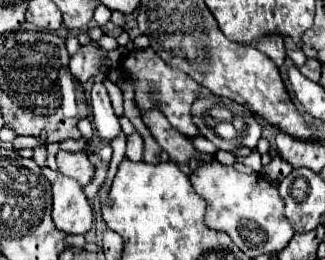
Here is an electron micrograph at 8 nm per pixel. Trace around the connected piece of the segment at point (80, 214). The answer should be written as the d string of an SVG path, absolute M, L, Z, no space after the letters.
M58 175L58 179L52 183L52 199L52 219L58 229L70 235L84 235L92 227L92 207L78 181L68 179L66 175Z

